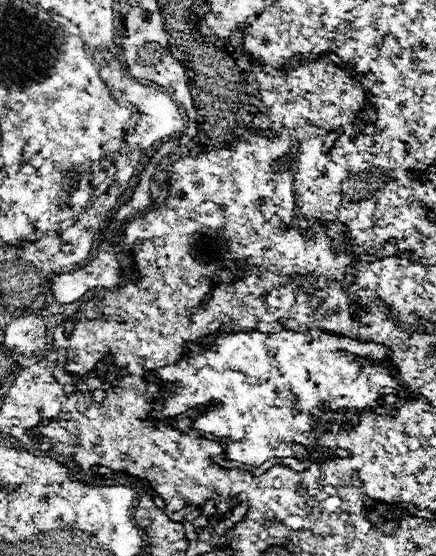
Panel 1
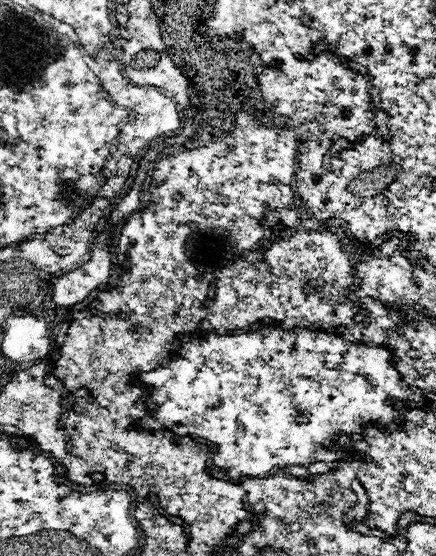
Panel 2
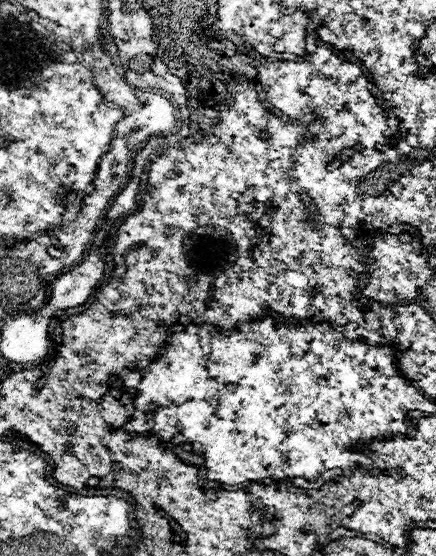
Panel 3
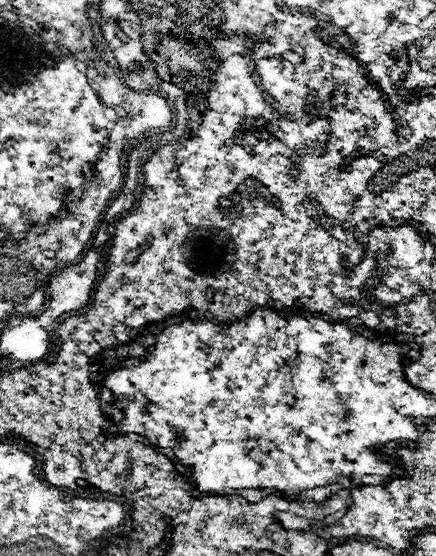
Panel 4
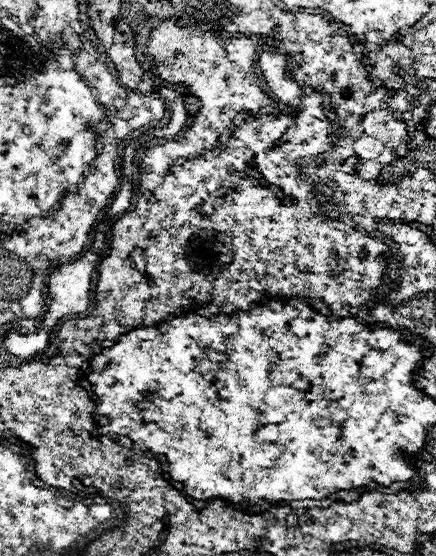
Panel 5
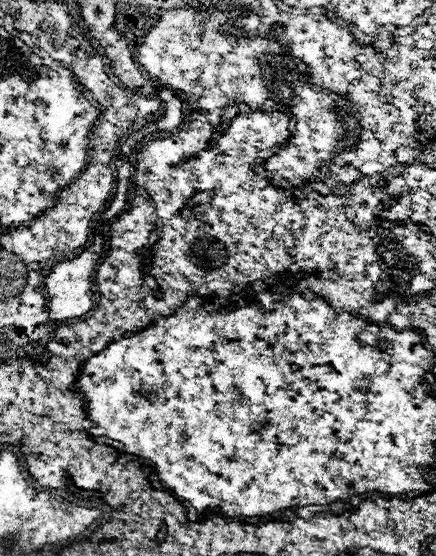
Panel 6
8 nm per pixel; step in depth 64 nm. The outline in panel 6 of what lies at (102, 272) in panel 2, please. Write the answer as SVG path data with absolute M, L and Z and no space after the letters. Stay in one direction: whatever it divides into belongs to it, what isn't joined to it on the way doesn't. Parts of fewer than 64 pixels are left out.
M94 242L92 248L84 250L72 260L64 260L52 266L48 278L46 278L46 292L48 292L48 316L50 322L66 320L66 318L78 318L92 310L94 306L94 272L96 264L100 260L100 242Z

